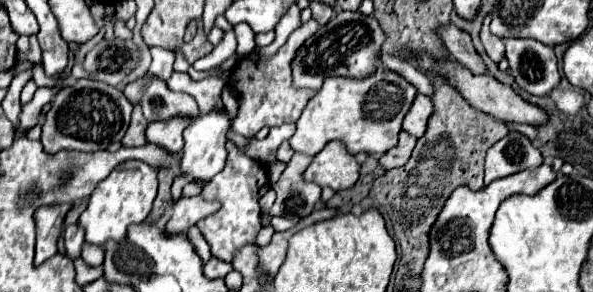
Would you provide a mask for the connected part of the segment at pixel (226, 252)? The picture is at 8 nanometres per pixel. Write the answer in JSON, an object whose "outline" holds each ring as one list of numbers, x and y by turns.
{"outline":[[227,141,227,163,221,173,217,173,201,191,209,201,219,201,221,209,197,223,203,237,211,245,211,253,221,261,231,261,233,253,243,245,249,245,261,229,261,209,259,191,267,189,267,175,255,159,245,155,233,141]]}

